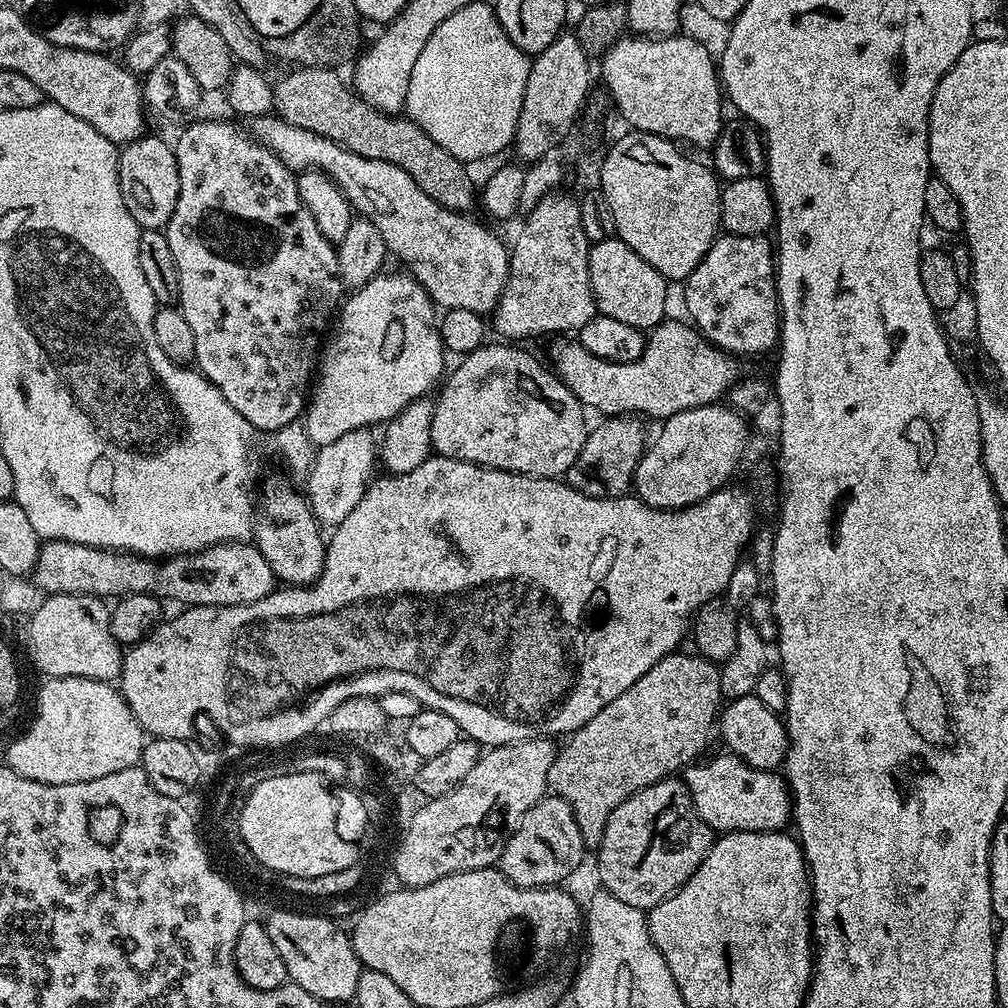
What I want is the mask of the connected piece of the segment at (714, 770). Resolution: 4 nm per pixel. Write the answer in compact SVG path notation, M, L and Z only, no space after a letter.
M731 754L716 756L708 765L693 763L682 772L684 784L690 790L692 805L702 822L713 833L778 832L794 816L792 794L783 775L775 771L763 772Z

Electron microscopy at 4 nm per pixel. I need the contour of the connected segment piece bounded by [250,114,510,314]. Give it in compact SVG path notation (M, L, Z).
M275 114L267 116L251 117L251 135L263 146L269 148L286 167L299 174L306 171L325 172L332 181L346 194L346 198L352 203L353 209L363 219L374 222L378 230L384 235L384 244L389 253L397 256L405 264L407 271L413 280L417 280L428 291L428 296L433 305L447 310L474 310L481 314L491 314L496 311L496 303L500 301L502 290L508 281L508 257L510 248L503 244L490 229L471 220L471 215L463 212L452 212L449 208L443 208L406 170L394 166L389 160L375 160L374 158L362 158L342 146L338 146L333 140L322 138L310 130L302 130L298 126L290 126L285 120L281 120Z

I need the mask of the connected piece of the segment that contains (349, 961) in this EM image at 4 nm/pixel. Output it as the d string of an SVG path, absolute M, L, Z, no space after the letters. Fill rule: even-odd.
M272 912L266 927L278 954L282 954L282 962L286 962L291 983L302 986L302 990L321 1002L336 1004L355 997L362 965L345 929L343 932L324 916L307 916L304 912Z

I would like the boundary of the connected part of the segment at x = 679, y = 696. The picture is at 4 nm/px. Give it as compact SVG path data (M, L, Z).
M699 654L680 655L662 658L662 662L642 674L642 678L638 678L638 682L634 682L634 686L630 686L626 694L618 694L618 698L614 698L610 706L594 714L594 718L590 718L586 726L571 733L563 741L564 748L562 744L556 753L548 771L548 787L570 806L584 839L585 849L599 849L606 822L610 822L610 814L614 814L614 810L618 810L618 806L622 806L626 798L654 782L669 779L685 766L691 765L699 757L696 755L707 746L708 735L711 732L713 735L714 725L722 708L720 669Z

